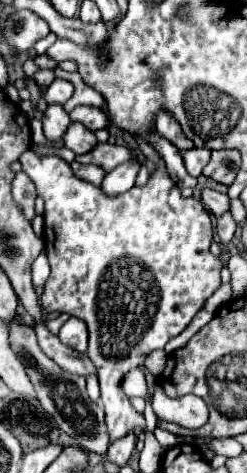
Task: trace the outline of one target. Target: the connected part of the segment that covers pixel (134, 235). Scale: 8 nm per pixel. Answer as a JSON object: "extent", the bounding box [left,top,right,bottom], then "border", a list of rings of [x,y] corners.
{"extent":[19,148,223,442],"border":[[[31,148],[27,152],[21,154],[19,158],[21,162],[21,168],[23,172],[33,180],[35,188],[37,188],[37,194],[45,200],[45,214],[43,214],[43,220],[45,220],[45,228],[43,228],[43,242],[45,242],[45,252],[47,252],[47,258],[49,258],[49,264],[51,264],[51,276],[49,280],[45,282],[45,292],[41,296],[41,306],[47,314],[51,312],[67,312],[69,316],[77,316],[81,320],[87,322],[87,328],[89,328],[89,348],[87,348],[87,356],[93,360],[95,368],[97,368],[97,376],[99,376],[99,386],[101,386],[101,402],[103,402],[103,408],[105,408],[105,424],[107,424],[107,432],[109,432],[109,442],[115,442],[119,440],[121,436],[127,436],[131,430],[135,428],[143,428],[145,430],[145,418],[143,414],[135,412],[135,408],[131,406],[129,398],[123,394],[121,390],[121,380],[123,376],[137,368],[139,364],[145,362],[145,356],[151,352],[151,350],[157,350],[157,348],[163,348],[173,336],[181,334],[189,322],[193,320],[193,316],[203,308],[203,304],[207,302],[207,298],[219,288],[221,284],[221,278],[219,278],[219,272],[223,268],[221,260],[215,258],[211,252],[209,252],[209,246],[211,246],[211,240],[213,240],[213,224],[211,224],[211,216],[209,212],[203,208],[203,204],[197,200],[197,198],[183,198],[181,196],[181,190],[173,184],[171,188],[171,178],[167,174],[167,170],[161,170],[157,168],[155,172],[151,172],[151,178],[145,186],[133,186],[129,192],[121,194],[121,196],[105,196],[101,192],[99,186],[91,186],[89,182],[77,178],[71,170],[71,166],[59,158],[59,156],[37,156]]]}

